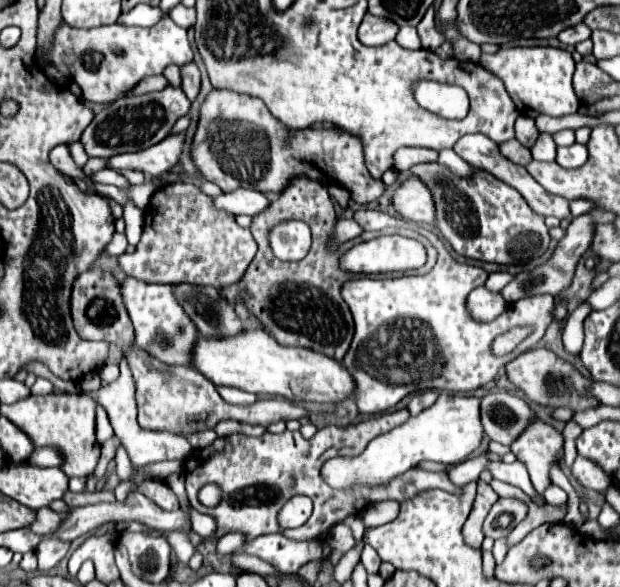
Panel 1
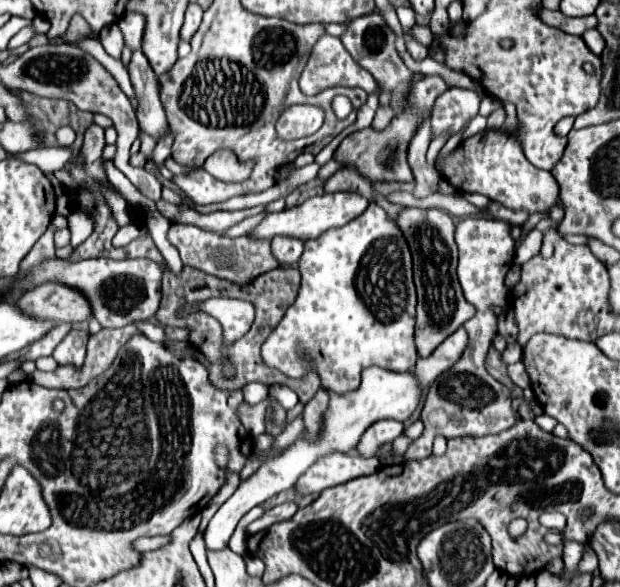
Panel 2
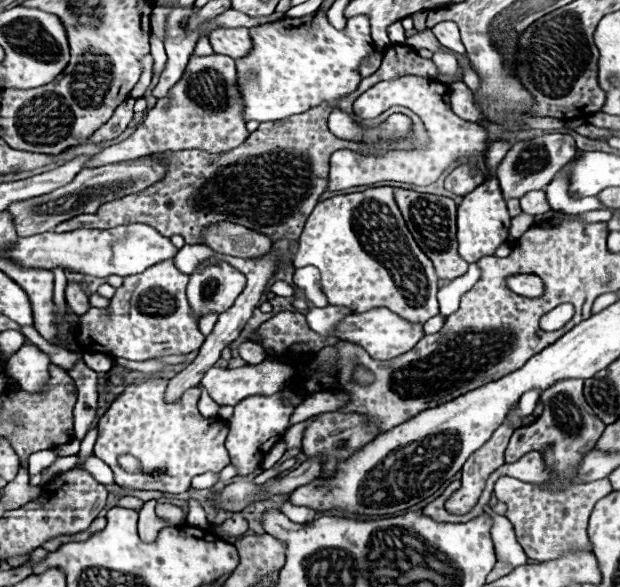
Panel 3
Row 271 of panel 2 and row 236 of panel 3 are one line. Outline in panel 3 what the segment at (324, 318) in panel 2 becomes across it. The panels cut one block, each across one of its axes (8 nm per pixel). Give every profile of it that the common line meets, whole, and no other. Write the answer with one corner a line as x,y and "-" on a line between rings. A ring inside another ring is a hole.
390,186
370,188
354,194
340,194
318,202
300,234
298,250
294,254
294,266
316,266
320,270
320,284
324,296
328,298
328,304
348,306
356,314
378,306
386,306
410,322
426,322
428,318
438,314
438,276
434,264
428,260
428,256
424,256
424,252
408,232

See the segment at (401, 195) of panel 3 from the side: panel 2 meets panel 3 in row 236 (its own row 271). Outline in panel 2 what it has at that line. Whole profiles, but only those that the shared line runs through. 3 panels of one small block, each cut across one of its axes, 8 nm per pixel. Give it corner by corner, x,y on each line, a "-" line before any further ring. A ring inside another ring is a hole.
404,208
400,216
394,218
400,230
404,232
412,258
414,258
414,282
418,290
418,306
416,306
416,348
420,356
428,356
448,334
456,332
476,308
464,298
458,276
458,250
454,242
454,222
450,216
436,208

